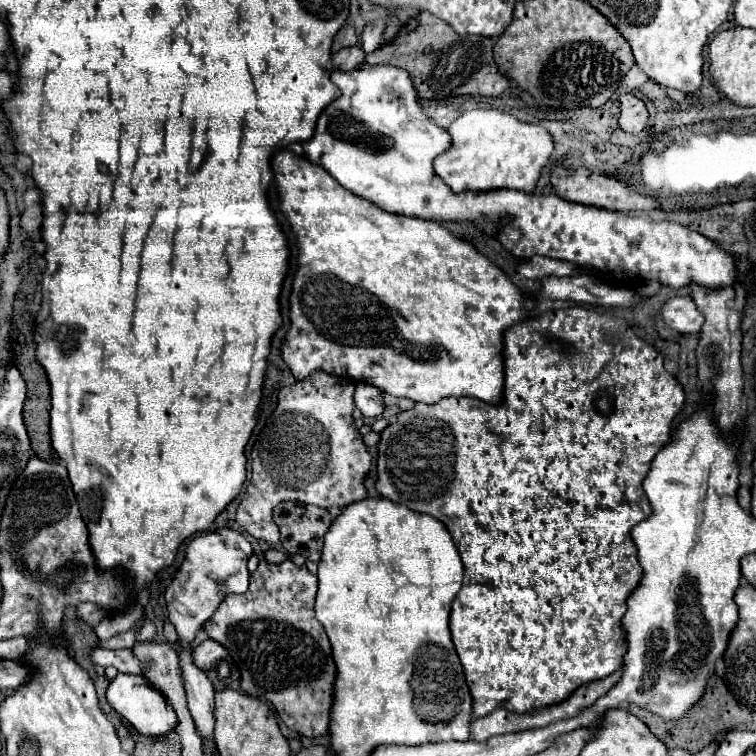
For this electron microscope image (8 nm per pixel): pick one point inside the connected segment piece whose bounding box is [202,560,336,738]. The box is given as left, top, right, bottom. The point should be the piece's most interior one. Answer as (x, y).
(284, 655)

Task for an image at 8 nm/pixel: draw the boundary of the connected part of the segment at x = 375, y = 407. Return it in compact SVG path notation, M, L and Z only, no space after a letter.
M360 382L360 384L356 384L354 404L356 404L356 408L358 408L364 416L376 418L376 416L380 416L382 410L384 410L384 404L382 404L382 400L380 400L380 394L382 394L382 392L380 392L378 388Z

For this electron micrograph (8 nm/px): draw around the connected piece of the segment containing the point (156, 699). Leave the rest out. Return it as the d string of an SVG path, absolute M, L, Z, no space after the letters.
M118 674L108 690L106 690L106 698L110 702L110 706L124 716L140 734L144 736L164 736L166 732L170 732L172 728L176 728L176 714L174 708L170 706L170 702L156 690L150 686L150 682L144 676L136 676L136 674Z

